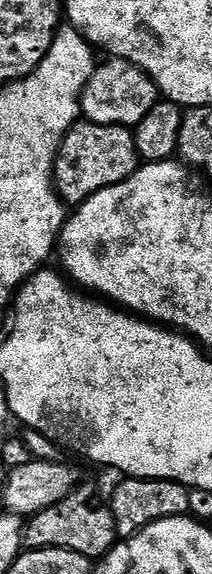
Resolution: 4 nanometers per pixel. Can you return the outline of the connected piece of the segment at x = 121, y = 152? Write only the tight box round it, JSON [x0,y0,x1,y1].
[54,121,142,205]

